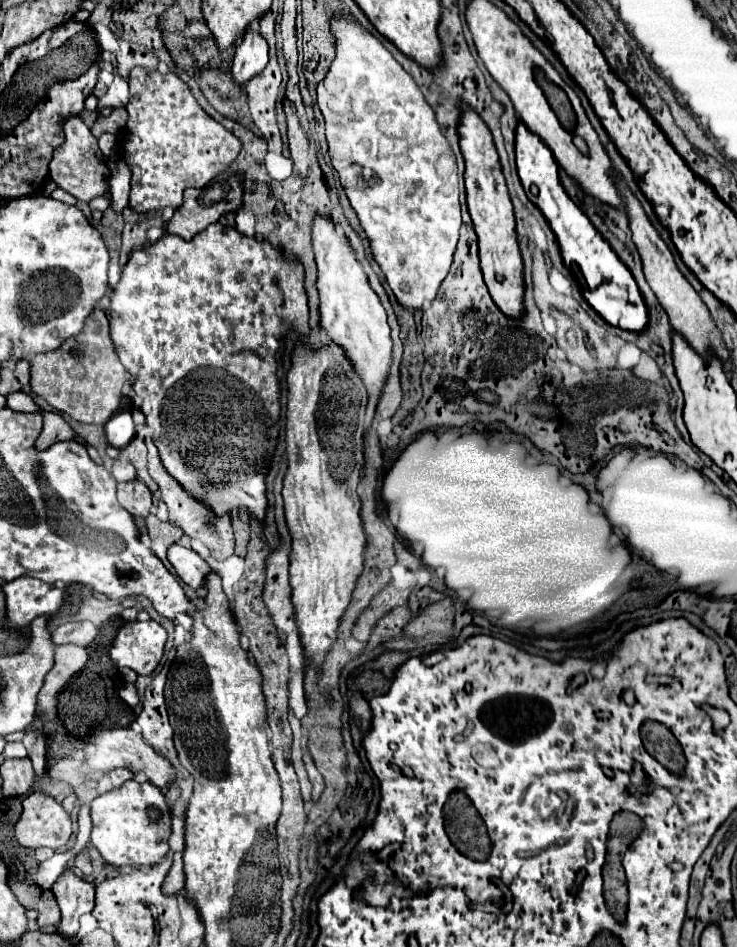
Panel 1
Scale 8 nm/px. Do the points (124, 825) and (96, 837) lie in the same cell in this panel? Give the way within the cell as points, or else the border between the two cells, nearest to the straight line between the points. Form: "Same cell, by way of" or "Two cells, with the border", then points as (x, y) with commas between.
Same cell, by way of (98, 839)

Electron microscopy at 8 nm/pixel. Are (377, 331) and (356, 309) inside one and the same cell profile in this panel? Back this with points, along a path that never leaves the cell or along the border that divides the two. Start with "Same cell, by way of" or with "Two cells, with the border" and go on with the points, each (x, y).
Same cell, by way of (366, 320)

